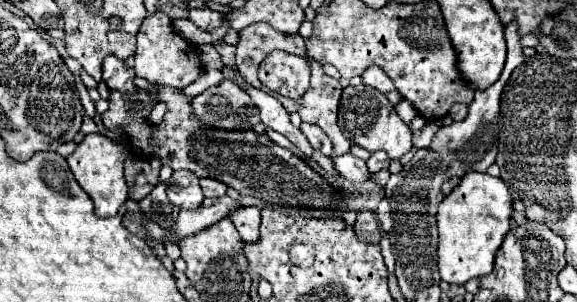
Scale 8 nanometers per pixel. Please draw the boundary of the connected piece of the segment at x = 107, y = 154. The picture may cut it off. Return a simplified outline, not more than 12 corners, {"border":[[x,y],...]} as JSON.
{"border":[[87,134],[67,156],[97,216],[127,200],[127,146]]}

